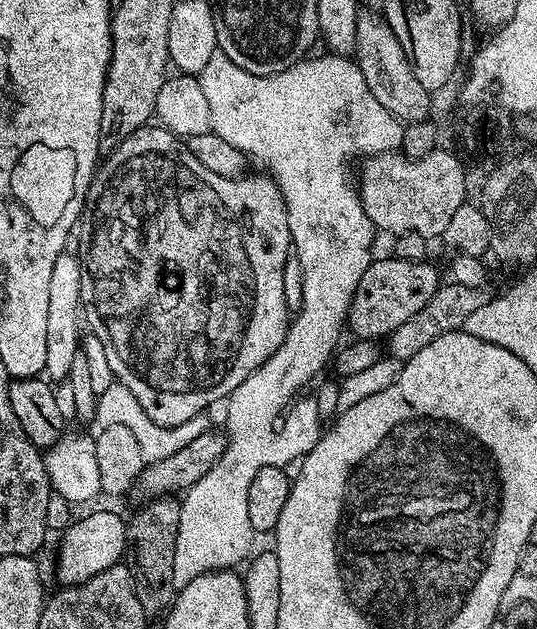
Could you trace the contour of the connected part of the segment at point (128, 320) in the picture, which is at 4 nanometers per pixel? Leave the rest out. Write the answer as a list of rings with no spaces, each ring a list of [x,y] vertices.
[[[147,126],[136,130],[128,138],[124,138],[124,142],[120,146],[116,146],[114,152],[110,153],[99,163],[95,173],[94,180],[90,183],[90,189],[86,195],[86,204],[82,207],[82,218],[80,221],[80,232],[82,228],[82,252],[80,251],[80,259],[82,261],[82,306],[81,311],[84,313],[84,320],[90,323],[89,331],[96,338],[100,338],[101,344],[104,346],[104,355],[108,358],[108,366],[112,366],[112,374],[117,383],[128,386],[128,390],[132,390],[132,394],[136,394],[136,402],[140,402],[140,406],[144,406],[144,414],[148,414],[148,418],[152,418],[152,422],[156,422],[162,428],[168,426],[178,426],[180,422],[188,422],[188,418],[203,415],[207,411],[209,404],[225,401],[232,394],[236,386],[240,382],[244,382],[246,378],[254,370],[260,367],[266,359],[272,358],[276,354],[278,347],[284,342],[286,330],[292,319],[284,294],[284,266],[286,257],[291,255],[292,243],[290,239],[290,227],[288,226],[288,210],[286,203],[282,197],[282,191],[278,188],[277,181],[269,174],[261,174],[262,176],[250,176],[251,174],[243,174],[237,178],[233,176],[221,176],[220,174],[212,174],[212,170],[208,170],[208,166],[203,166],[201,162],[196,162],[196,154],[190,152],[189,147],[174,133],[169,132],[167,128],[161,126]]]

